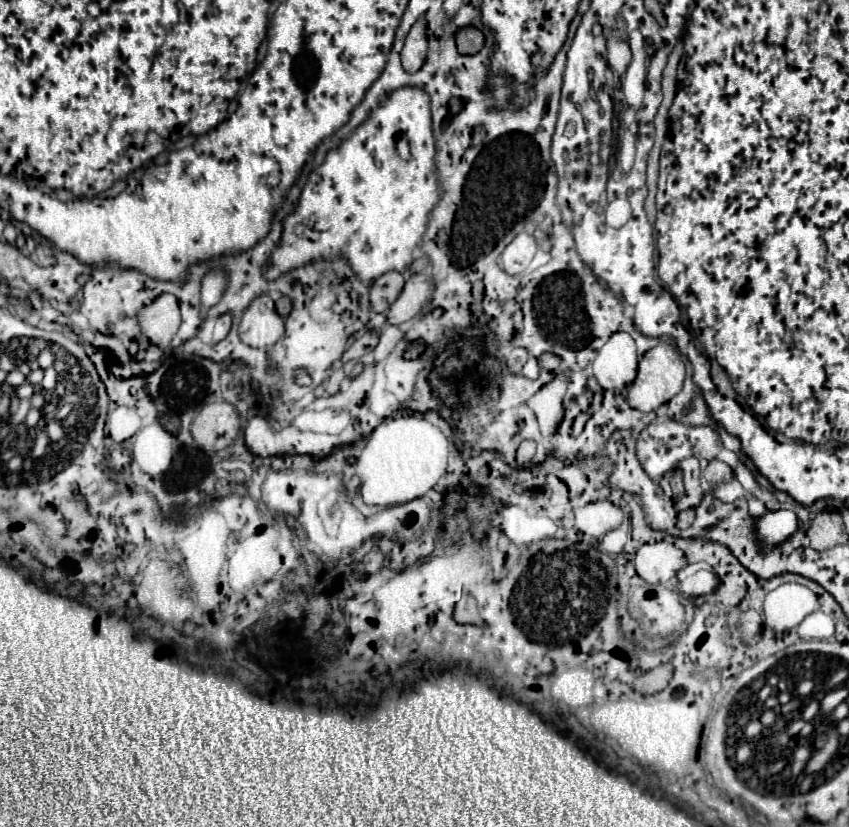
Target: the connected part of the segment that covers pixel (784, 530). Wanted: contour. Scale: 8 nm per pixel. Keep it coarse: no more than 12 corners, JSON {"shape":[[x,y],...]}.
{"shape":[[780,509],[756,519],[764,549],[798,531],[792,511]]}

